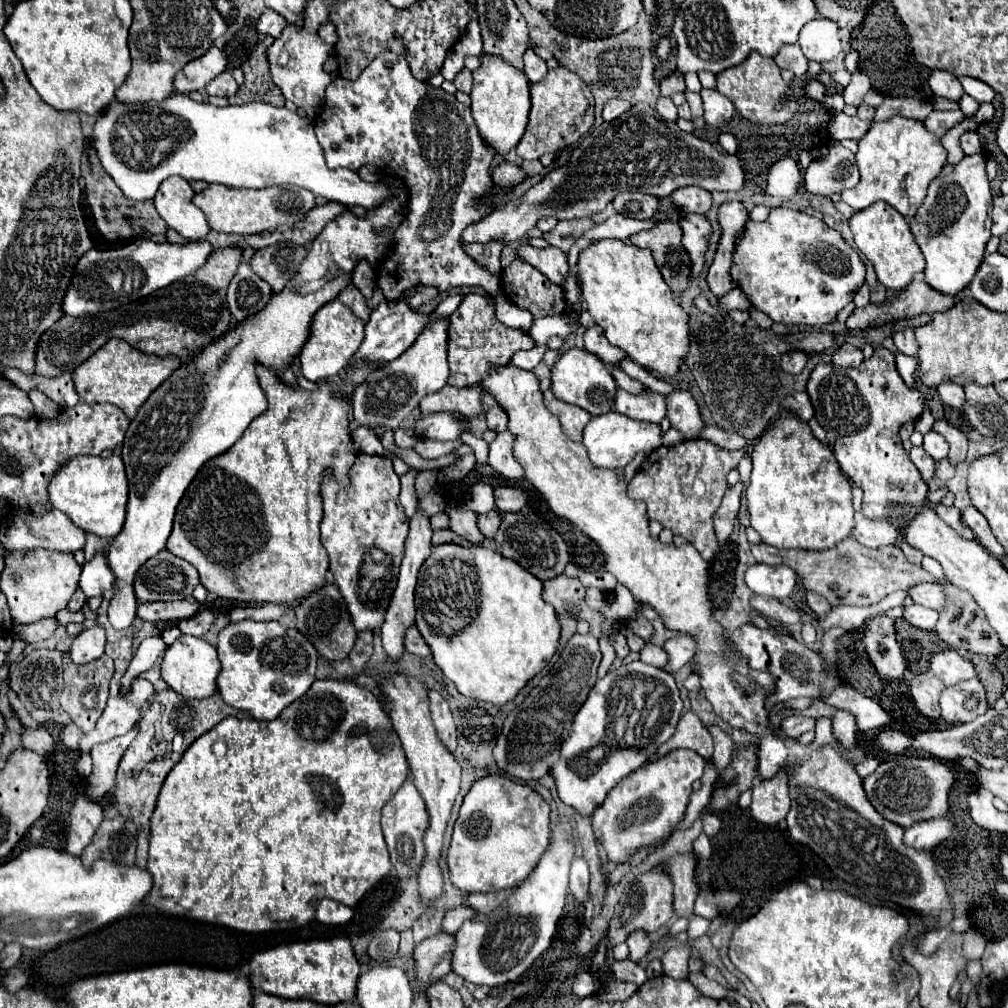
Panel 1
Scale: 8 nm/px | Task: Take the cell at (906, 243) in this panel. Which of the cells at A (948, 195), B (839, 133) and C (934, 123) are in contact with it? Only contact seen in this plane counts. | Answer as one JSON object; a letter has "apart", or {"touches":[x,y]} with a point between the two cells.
{"A":{"touches":[917,245]},"B":"apart","C":"apart"}

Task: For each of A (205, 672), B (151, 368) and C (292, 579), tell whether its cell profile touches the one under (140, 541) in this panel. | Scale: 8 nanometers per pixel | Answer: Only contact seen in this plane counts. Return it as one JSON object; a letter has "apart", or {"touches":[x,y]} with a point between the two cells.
{"A":"apart","B":{"touches":[156,389]},"C":{"touches":[232,445]}}

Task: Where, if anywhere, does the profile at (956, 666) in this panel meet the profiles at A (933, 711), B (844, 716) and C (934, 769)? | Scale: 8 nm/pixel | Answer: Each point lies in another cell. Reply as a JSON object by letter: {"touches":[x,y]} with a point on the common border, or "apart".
{"A":{"touches":[937,677]},"B":"apart","C":"apart"}

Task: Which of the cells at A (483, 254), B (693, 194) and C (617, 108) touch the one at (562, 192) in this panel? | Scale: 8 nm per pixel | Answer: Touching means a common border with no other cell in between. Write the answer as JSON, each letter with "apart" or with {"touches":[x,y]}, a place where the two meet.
{"A":{"touches":[486,243]},"B":{"touches":[690,185]},"C":{"touches":[619,116]}}

